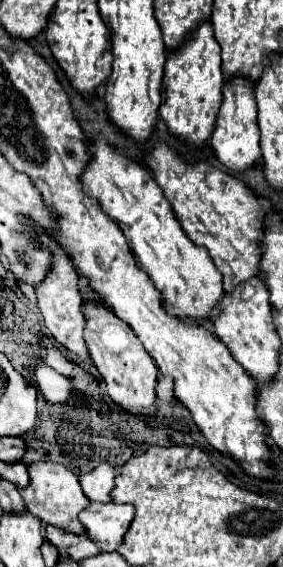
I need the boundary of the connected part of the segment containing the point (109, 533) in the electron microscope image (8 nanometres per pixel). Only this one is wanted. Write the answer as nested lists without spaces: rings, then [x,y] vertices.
[[[89,503],[79,521],[87,529],[87,535],[99,541],[103,551],[117,551],[123,543],[123,537],[135,517],[135,507],[131,503]]]

